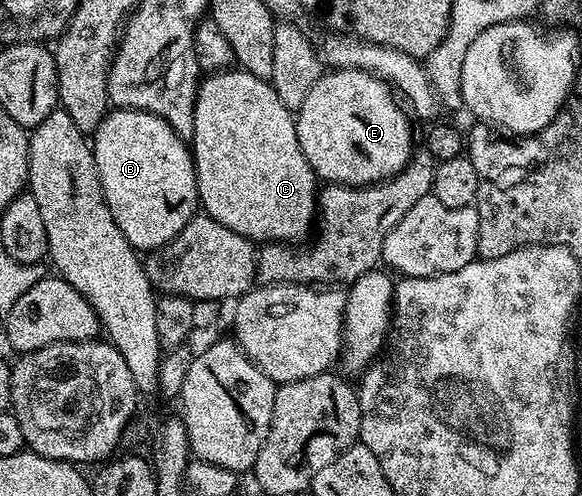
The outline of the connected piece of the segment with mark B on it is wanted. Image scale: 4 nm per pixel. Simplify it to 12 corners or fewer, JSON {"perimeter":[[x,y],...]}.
{"perimeter":[[113,109],[91,146],[138,252],[198,214],[193,152],[167,121]]}

